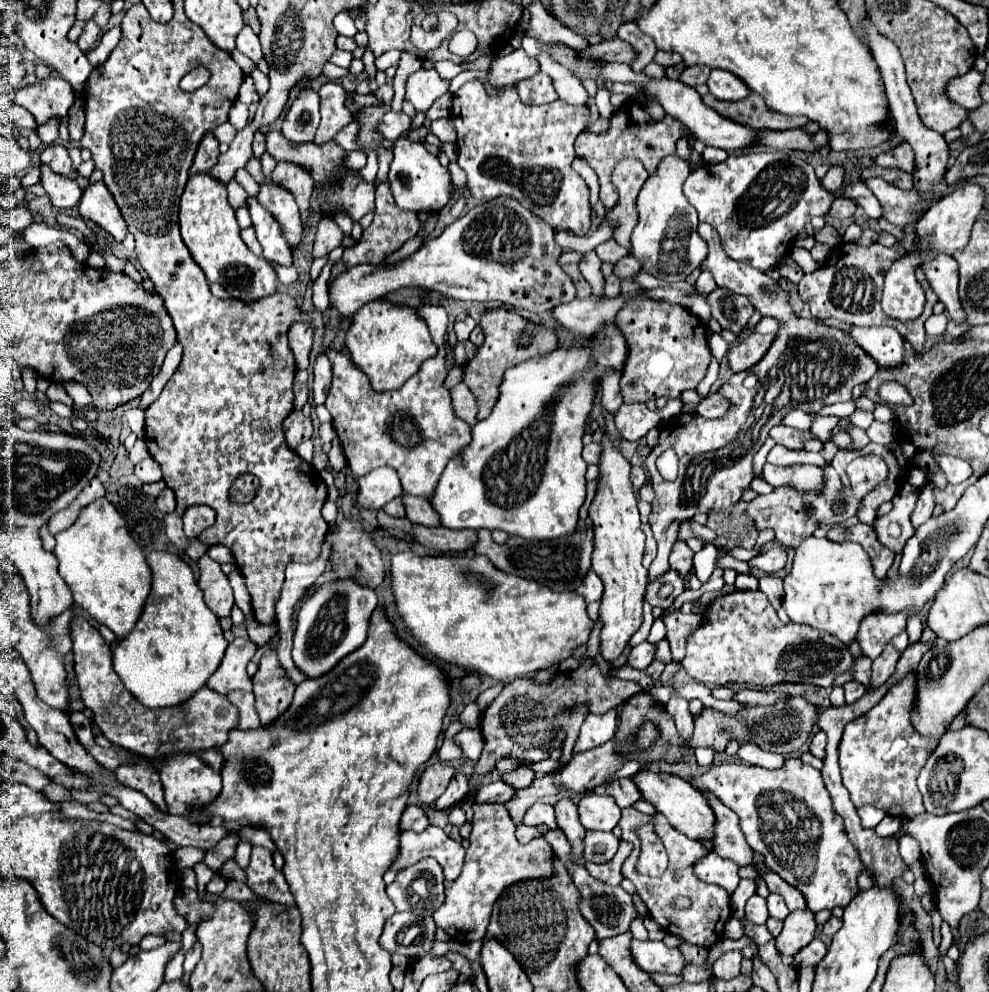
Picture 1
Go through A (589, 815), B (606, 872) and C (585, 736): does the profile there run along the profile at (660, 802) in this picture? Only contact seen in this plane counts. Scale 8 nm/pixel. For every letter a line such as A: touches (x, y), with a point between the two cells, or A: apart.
A: apart
B: apart
C: apart

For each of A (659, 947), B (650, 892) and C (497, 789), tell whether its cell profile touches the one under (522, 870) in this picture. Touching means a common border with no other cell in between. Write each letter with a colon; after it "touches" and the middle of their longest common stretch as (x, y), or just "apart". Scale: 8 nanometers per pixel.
A: apart
B: apart
C: touches (489, 803)

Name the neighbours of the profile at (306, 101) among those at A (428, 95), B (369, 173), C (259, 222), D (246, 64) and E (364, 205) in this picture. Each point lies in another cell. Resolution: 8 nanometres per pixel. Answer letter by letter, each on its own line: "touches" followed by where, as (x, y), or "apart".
A: apart
B: apart
C: apart
D: apart
E: touches (292, 141)

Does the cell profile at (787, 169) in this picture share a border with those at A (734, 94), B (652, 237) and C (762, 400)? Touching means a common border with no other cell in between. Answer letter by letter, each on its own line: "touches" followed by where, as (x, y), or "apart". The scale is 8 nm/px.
A: apart
B: touches (688, 200)
C: touches (724, 249)

